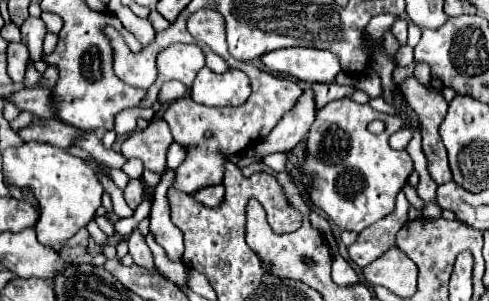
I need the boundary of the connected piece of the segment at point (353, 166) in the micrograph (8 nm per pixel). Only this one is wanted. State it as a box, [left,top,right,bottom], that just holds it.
[303,96,413,232]

